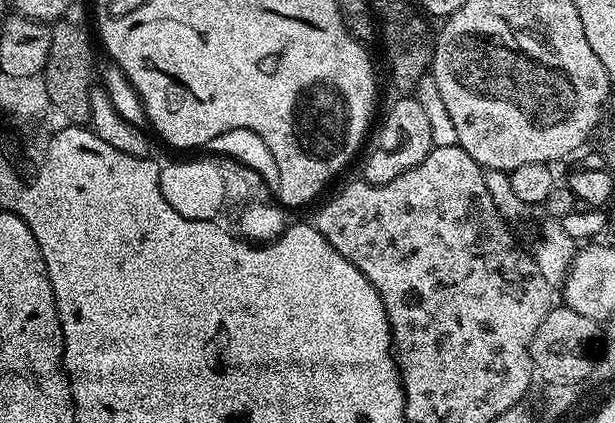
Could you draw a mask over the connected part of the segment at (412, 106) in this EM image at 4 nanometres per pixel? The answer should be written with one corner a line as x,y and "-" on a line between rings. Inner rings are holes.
400,96
400,99
388,110
384,123
375,127
374,133
367,139
364,154
363,181
370,184
386,184
402,172
414,168
431,152
433,145
429,117
422,104
414,96

